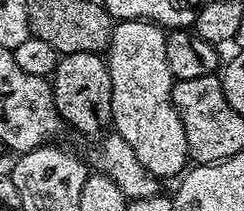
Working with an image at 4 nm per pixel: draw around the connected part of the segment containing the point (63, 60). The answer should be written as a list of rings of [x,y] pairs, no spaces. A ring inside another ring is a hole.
[[[93,52],[64,54],[60,57],[49,81],[53,92],[53,104],[57,108],[60,119],[66,125],[68,122],[73,129],[84,134],[85,137],[96,137],[95,139],[112,125],[113,80],[109,76],[107,59],[103,54]]]

